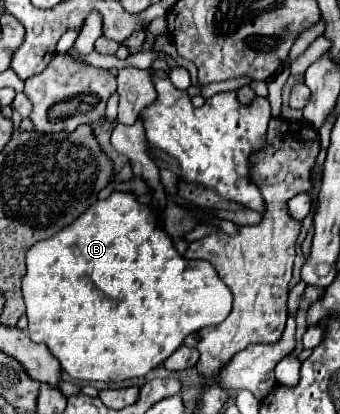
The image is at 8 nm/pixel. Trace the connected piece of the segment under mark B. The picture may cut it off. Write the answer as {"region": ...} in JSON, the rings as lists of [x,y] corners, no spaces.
{"region":[[[113,190],[109,194],[109,198],[97,200],[75,222],[61,228],[61,232],[57,232],[55,236],[33,244],[27,250],[27,274],[23,276],[23,296],[25,296],[25,304],[27,304],[27,318],[29,318],[27,330],[29,330],[31,340],[47,344],[49,350],[53,352],[53,356],[61,362],[63,370],[71,378],[75,378],[75,380],[99,380],[99,382],[107,382],[107,380],[119,382],[119,380],[127,380],[127,378],[145,376],[151,368],[163,364],[183,344],[185,336],[189,336],[191,332],[197,332],[201,328],[219,324],[231,312],[231,292],[221,282],[215,268],[207,260],[189,260],[189,258],[181,256],[173,246],[173,238],[163,228],[159,212],[151,210],[149,204],[147,206],[139,204],[137,194],[121,192],[121,190]]]}

